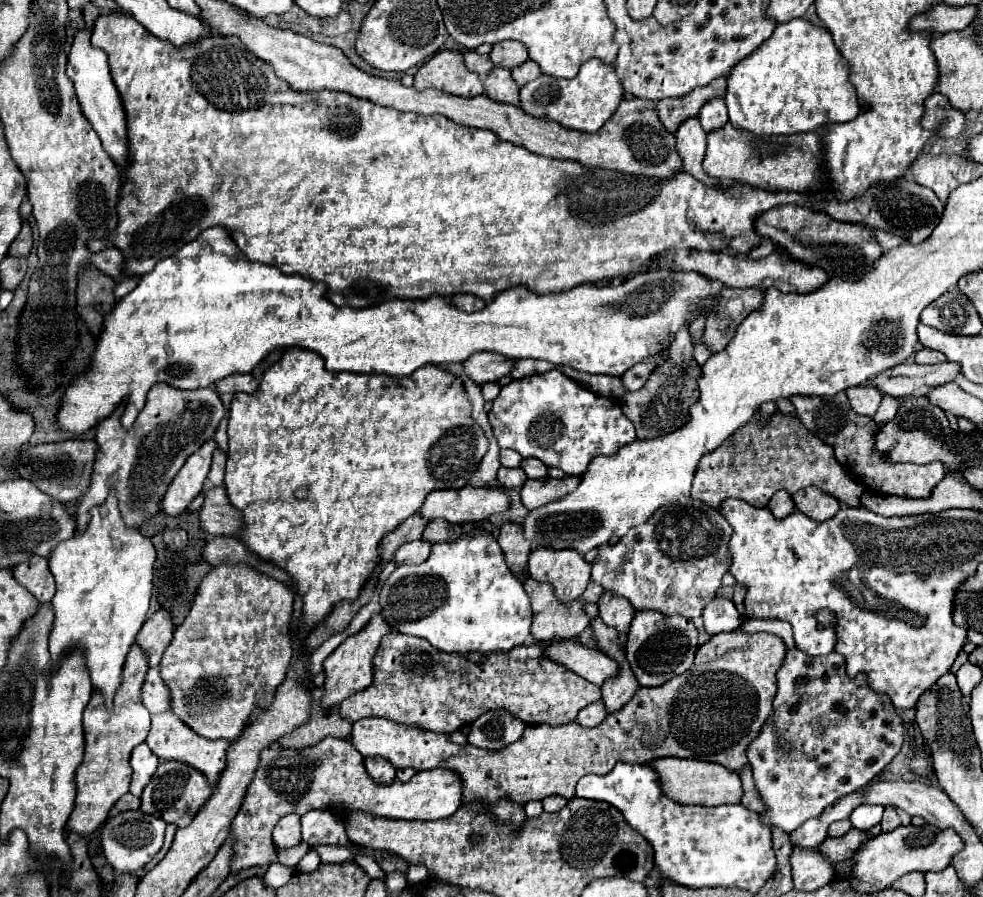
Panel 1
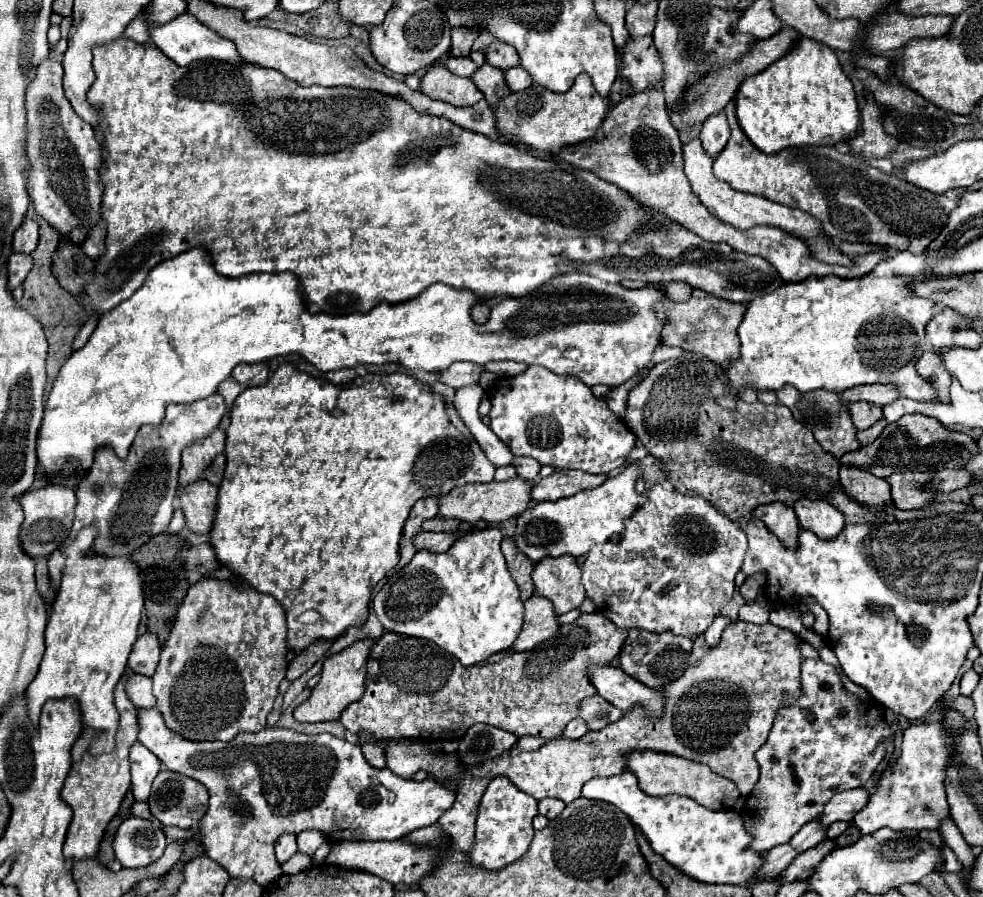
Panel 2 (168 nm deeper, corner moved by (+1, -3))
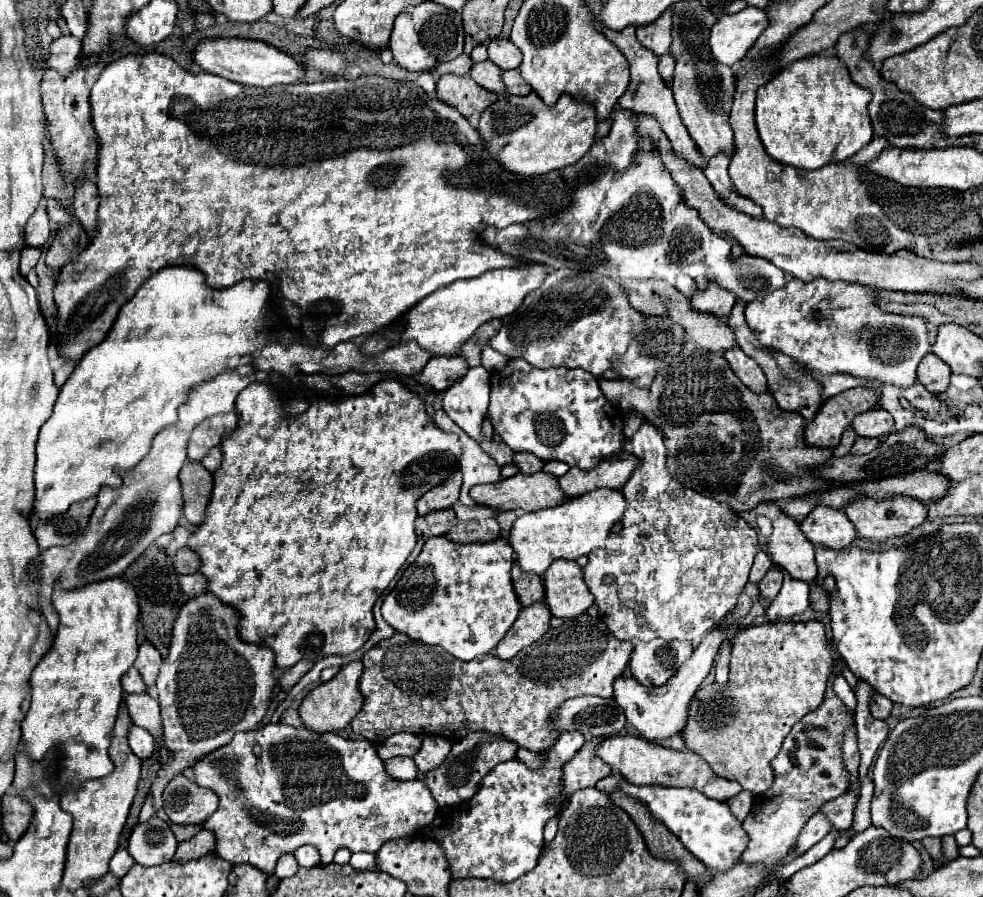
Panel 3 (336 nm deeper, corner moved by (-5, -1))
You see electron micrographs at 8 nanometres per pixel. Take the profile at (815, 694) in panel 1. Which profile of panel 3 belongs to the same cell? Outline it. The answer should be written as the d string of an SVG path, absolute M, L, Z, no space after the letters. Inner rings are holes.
M832 680L828 682L826 698L818 710L806 714L786 736L782 750L774 758L772 766L776 772L774 786L756 798L752 812L744 820L744 830L750 836L748 848L744 850L740 862L762 864L764 868L774 868L794 846L794 838L800 834L802 826L818 808L832 798L844 794L850 786L850 774L842 760L842 732L854 724L854 718L846 714L842 700L832 692Z

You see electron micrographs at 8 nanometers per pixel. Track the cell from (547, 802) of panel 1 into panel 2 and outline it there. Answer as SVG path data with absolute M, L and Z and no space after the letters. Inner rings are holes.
M544 798L544 800L540 800L540 804L538 804L538 812L542 814L542 816L546 816L546 818L556 818L562 810L564 810L564 802L560 802L560 800L556 800L556 798Z

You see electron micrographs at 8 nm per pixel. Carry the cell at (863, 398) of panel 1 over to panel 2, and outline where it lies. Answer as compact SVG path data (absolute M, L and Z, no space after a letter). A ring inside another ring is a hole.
M852 402L848 404L852 422L858 430L864 430L868 426L872 426L876 420L882 418L882 408L878 404L870 404L870 402Z

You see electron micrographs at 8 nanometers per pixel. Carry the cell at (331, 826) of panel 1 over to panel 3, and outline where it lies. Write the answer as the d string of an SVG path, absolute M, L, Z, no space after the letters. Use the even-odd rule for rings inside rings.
M302 846L294 854L296 854L296 860L298 860L298 866L314 868L314 866L320 864L320 854L318 854L318 850L314 850L314 846Z

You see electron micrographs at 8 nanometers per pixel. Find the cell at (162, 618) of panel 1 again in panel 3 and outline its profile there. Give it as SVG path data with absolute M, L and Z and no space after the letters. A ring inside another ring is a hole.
M144 642L144 644L138 648L138 656L136 656L134 666L138 668L142 680L144 680L144 684L146 684L148 688L154 688L160 664L162 664L160 652L158 652L150 642Z

